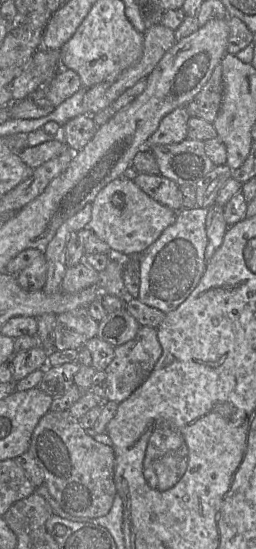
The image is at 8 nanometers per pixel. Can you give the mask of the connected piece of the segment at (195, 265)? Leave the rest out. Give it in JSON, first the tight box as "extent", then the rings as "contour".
{"extent":[137,209,208,313],"contour":[[[181,209],[175,222],[140,255],[140,289],[137,299],[169,313],[183,303],[197,287],[206,270],[205,250],[208,245],[206,219],[208,209]]]}

